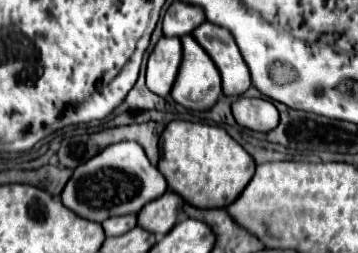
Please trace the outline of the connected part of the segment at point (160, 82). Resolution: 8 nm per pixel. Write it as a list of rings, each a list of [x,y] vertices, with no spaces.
[[[160,37],[154,51],[148,57],[146,85],[152,93],[166,97],[176,81],[182,61],[182,45],[178,37]]]

